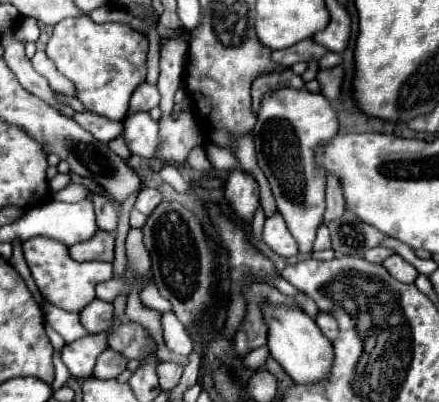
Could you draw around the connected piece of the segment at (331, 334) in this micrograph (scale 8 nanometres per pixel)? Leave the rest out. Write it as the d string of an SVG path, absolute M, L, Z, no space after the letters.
M318 312L314 320L316 320L318 328L324 332L324 336L326 336L328 340L334 340L334 338L338 336L338 324L336 324L336 320L334 320L332 314L328 314L328 312Z

